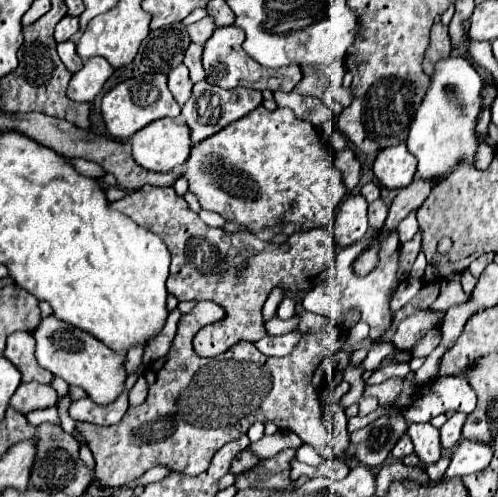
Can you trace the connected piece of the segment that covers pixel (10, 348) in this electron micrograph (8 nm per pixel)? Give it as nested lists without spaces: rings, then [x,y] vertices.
[[[14,332],[12,336],[8,336],[4,358],[20,370],[22,382],[36,380],[40,384],[50,384],[52,374],[38,366],[34,358],[34,346],[34,336],[30,332]]]

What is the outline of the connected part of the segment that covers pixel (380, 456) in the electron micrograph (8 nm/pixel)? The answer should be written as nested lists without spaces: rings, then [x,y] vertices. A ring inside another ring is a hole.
[[[404,416],[396,418],[378,418],[374,424],[360,428],[350,434],[350,444],[354,450],[354,458],[358,458],[364,466],[376,468],[380,466],[398,438],[406,432]]]

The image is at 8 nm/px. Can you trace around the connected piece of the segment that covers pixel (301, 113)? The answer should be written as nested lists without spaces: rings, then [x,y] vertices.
[[[278,90],[278,92],[274,92],[274,100],[278,106],[290,108],[300,120],[308,120],[314,126],[324,124],[332,116],[332,112],[318,98],[312,98],[312,96]]]

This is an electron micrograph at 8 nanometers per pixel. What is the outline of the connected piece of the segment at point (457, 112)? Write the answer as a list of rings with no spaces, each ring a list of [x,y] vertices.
[[[460,54],[448,56],[434,66],[434,74],[430,80],[432,82],[422,104],[414,112],[414,120],[406,138],[408,150],[418,158],[418,176],[422,180],[446,178],[446,174],[452,172],[456,166],[474,164],[476,148],[482,144],[482,140],[474,132],[476,116],[482,102],[482,78],[474,70],[472,62]]]

